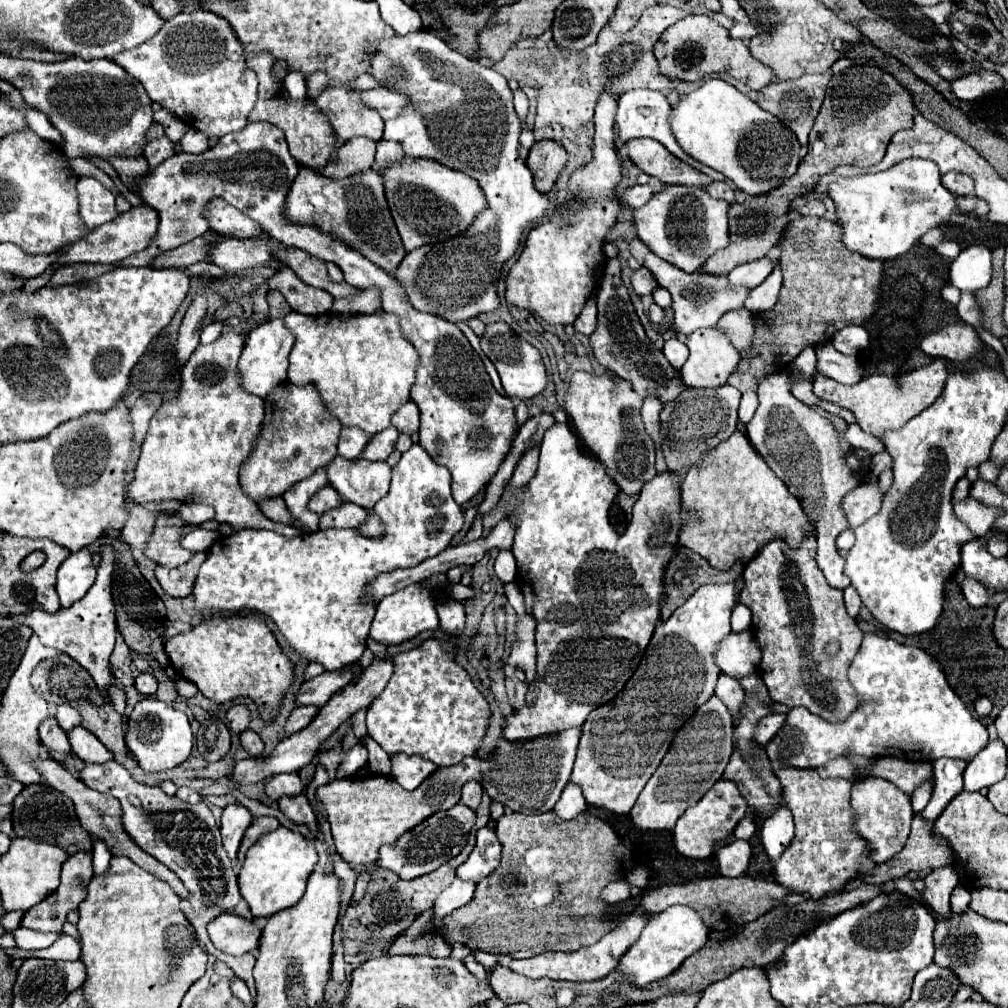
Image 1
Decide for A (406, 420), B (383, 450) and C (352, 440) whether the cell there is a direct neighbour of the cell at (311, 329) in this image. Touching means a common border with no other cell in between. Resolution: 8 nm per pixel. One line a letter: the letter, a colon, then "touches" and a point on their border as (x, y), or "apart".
A: touches (396, 410)
B: touches (381, 431)
C: touches (359, 428)

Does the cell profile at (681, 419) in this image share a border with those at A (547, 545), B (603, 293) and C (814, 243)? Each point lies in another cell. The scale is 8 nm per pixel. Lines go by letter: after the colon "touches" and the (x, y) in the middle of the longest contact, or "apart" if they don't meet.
A: touches (675, 471)
B: touches (676, 398)
C: touches (734, 387)

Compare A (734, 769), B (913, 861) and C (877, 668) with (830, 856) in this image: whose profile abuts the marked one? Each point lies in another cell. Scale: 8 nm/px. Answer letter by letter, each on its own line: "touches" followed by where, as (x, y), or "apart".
A: touches (779, 782)
B: touches (866, 873)
C: touches (798, 767)

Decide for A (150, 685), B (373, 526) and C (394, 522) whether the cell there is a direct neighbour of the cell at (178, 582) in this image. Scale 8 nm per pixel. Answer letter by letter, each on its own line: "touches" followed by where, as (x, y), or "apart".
A: apart
B: apart
C: touches (197, 573)

